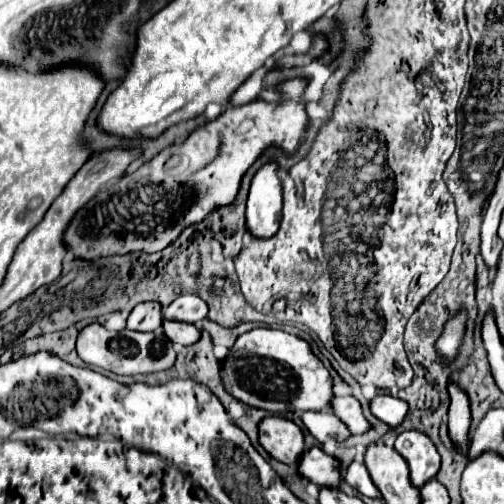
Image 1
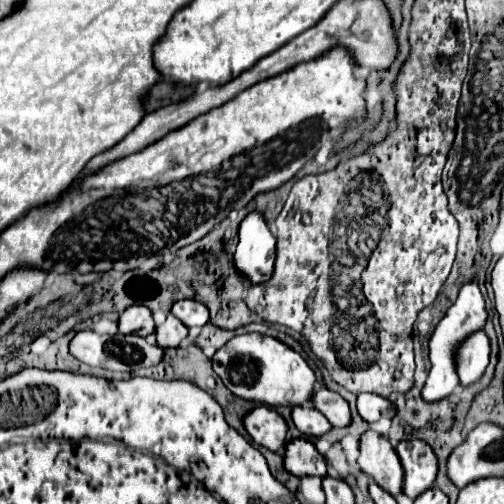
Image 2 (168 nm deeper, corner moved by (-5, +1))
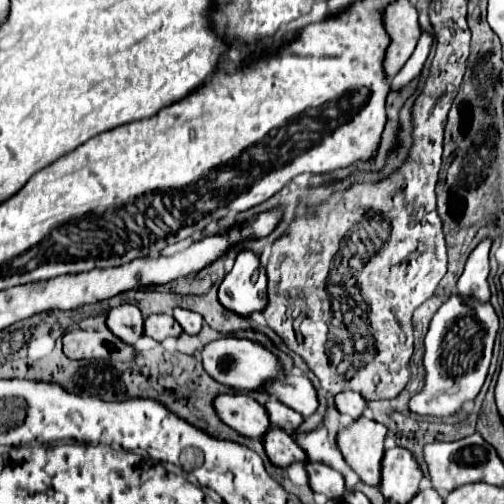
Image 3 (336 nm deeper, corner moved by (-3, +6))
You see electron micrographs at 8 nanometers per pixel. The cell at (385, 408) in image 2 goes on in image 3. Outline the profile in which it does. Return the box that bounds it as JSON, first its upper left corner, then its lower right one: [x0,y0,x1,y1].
[334,392,366,418]

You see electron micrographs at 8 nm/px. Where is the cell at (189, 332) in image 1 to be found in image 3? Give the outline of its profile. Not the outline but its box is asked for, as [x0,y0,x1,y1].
[144,314,182,342]

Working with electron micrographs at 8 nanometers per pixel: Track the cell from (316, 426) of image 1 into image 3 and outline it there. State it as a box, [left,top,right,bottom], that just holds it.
[264,398,304,432]

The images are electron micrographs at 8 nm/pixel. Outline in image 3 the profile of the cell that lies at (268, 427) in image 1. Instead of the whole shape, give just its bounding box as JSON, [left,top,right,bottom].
[212,394,270,438]

